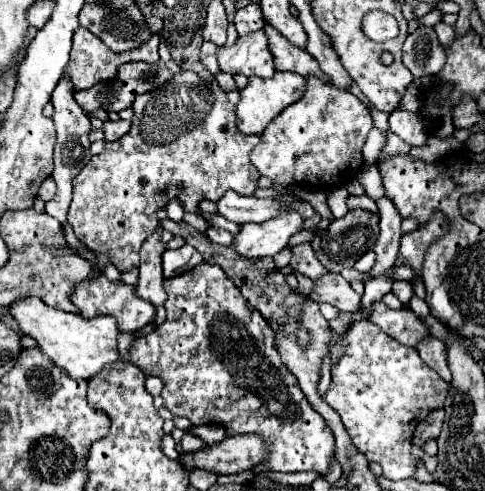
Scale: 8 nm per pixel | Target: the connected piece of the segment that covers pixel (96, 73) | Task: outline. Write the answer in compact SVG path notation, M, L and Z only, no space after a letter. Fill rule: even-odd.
M78 27L74 31L74 39L72 39L72 51L70 51L70 61L66 67L68 79L72 81L76 91L84 91L90 89L98 83L110 83L118 77L118 67L124 63L134 63L134 61L146 61L146 63L156 63L156 53L158 53L158 37L152 35L148 41L144 41L142 45L130 49L130 51L122 51L122 53L114 53L112 49L108 49L104 45L104 41L100 41L96 35L92 35L88 29Z

